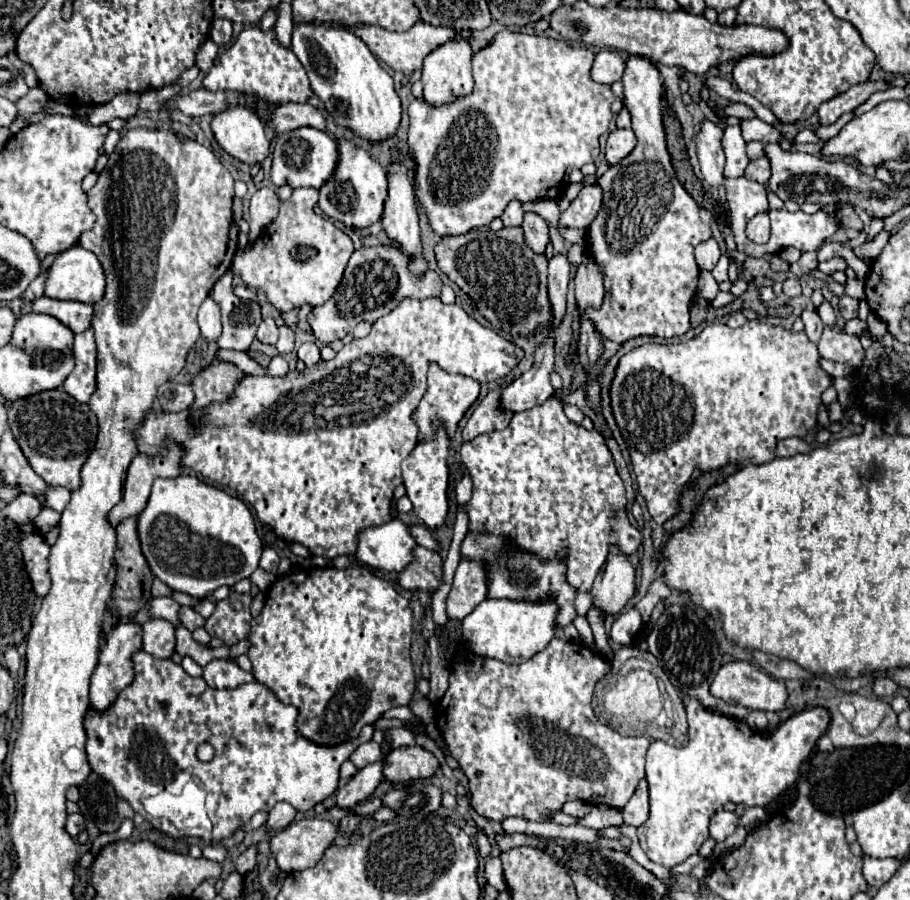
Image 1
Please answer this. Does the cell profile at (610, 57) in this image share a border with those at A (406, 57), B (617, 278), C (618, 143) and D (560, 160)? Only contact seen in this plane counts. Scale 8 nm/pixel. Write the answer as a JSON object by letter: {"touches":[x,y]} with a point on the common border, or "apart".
{"A":"apart","B":{"touches":[623,72]},"C":"apart","D":{"touches":[591,74]}}

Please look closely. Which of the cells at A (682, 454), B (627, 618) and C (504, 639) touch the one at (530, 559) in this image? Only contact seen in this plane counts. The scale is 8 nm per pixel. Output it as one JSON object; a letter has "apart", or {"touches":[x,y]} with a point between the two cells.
{"A":"apart","B":"apart","C":{"touches":[532,602]}}

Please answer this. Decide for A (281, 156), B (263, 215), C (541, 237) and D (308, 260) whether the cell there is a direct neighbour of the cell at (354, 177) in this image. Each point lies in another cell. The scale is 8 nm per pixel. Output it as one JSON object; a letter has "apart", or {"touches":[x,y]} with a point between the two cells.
{"A":{"touches":[335,164]},"B":"apart","C":"apart","D":{"touches":[326,216]}}

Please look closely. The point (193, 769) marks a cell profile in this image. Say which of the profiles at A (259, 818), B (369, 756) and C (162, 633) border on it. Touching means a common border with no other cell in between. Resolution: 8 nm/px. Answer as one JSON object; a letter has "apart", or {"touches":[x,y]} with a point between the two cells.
{"A":{"touches":[253,815]},"B":{"touches":[359,745]},"C":{"touches":[154,655]}}

